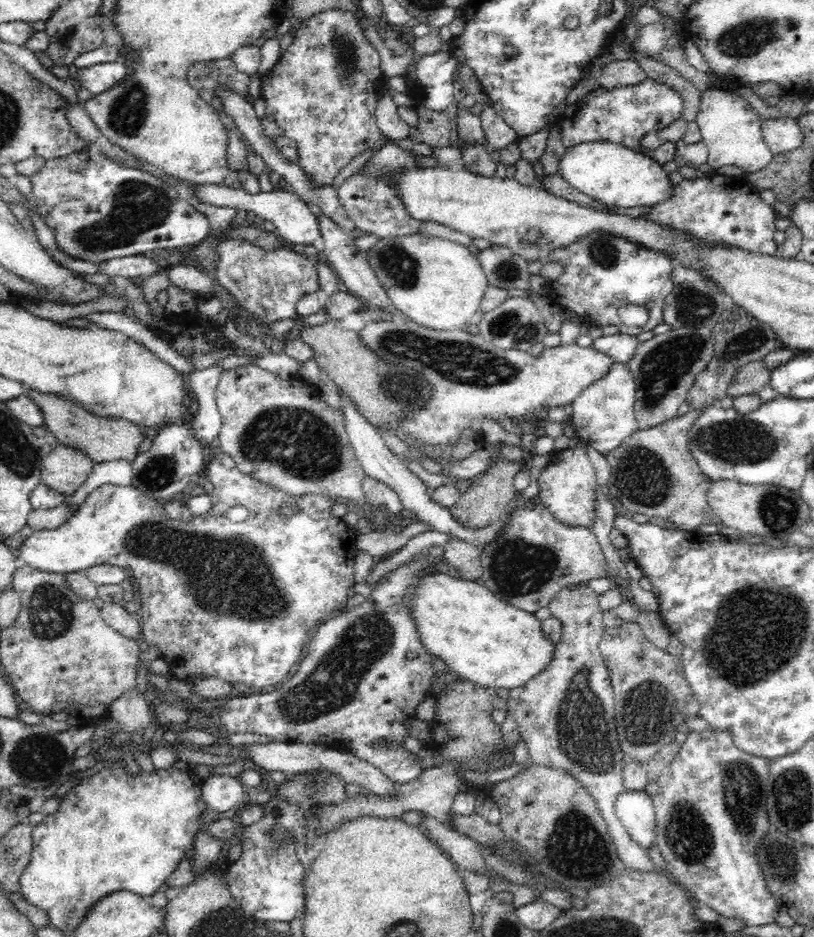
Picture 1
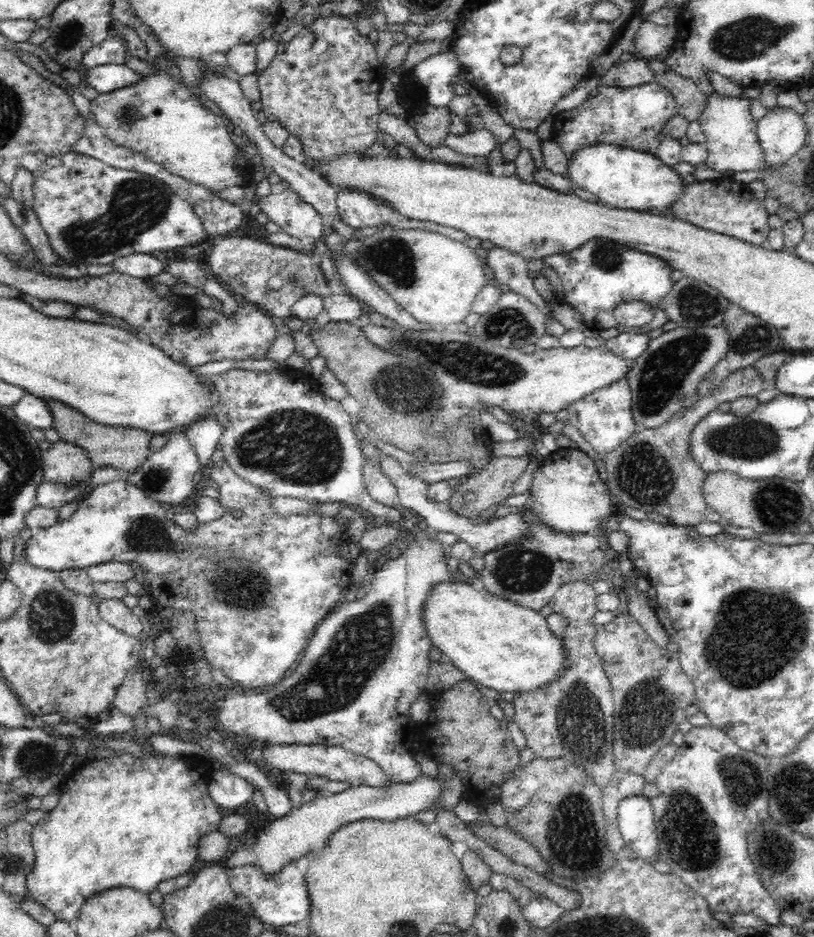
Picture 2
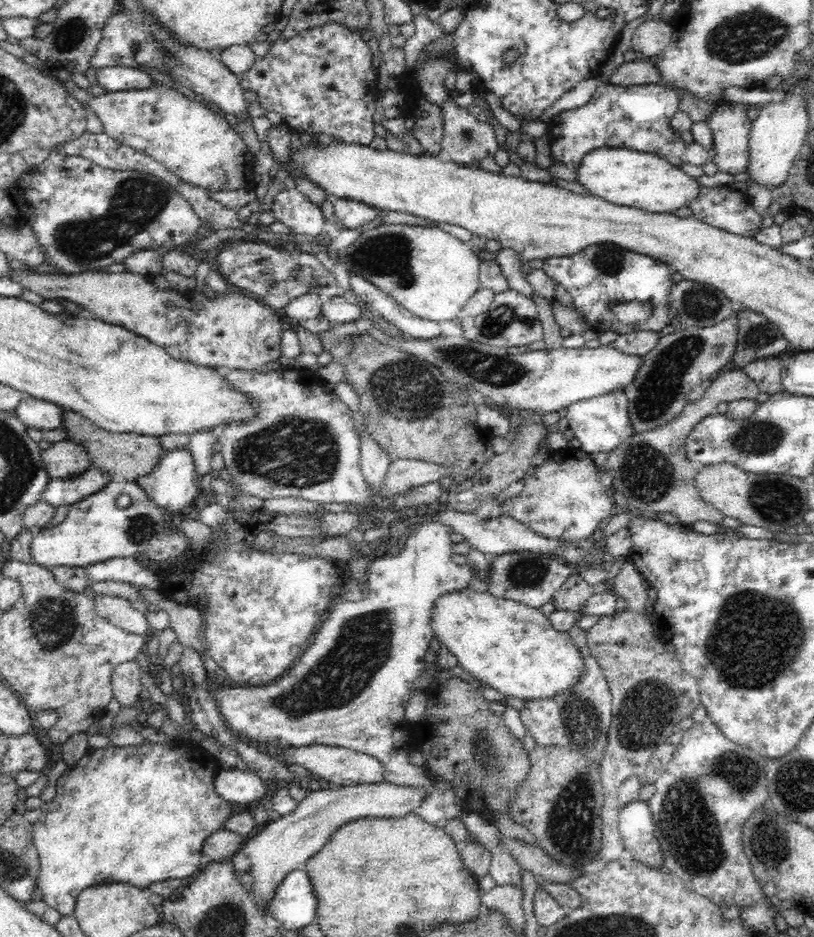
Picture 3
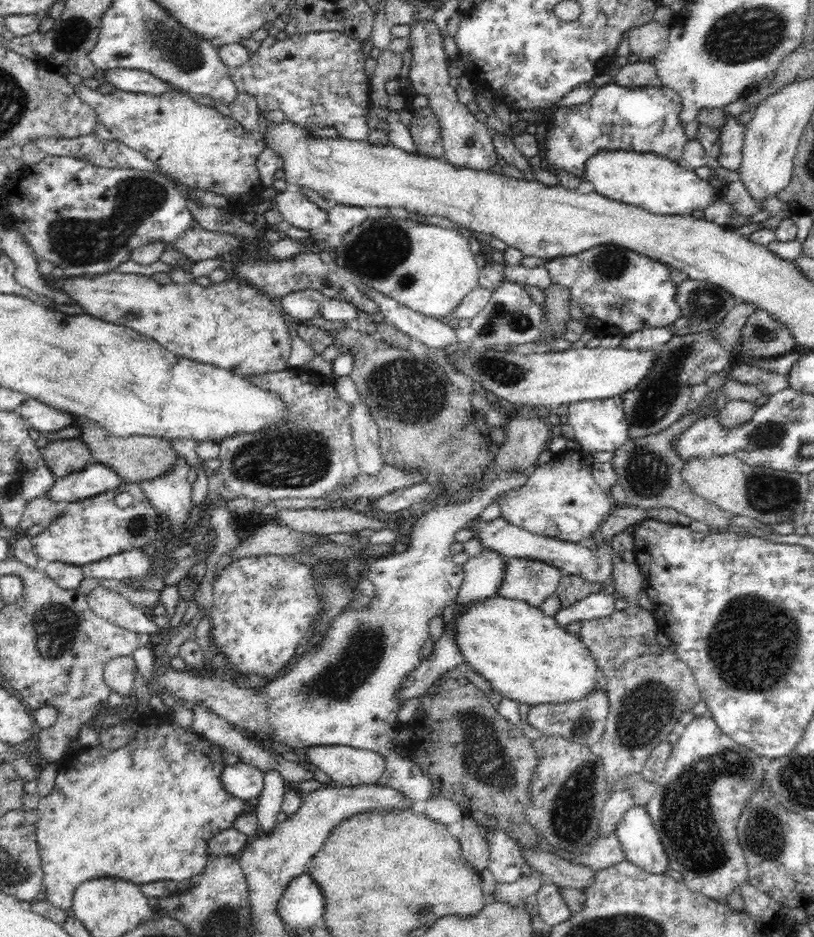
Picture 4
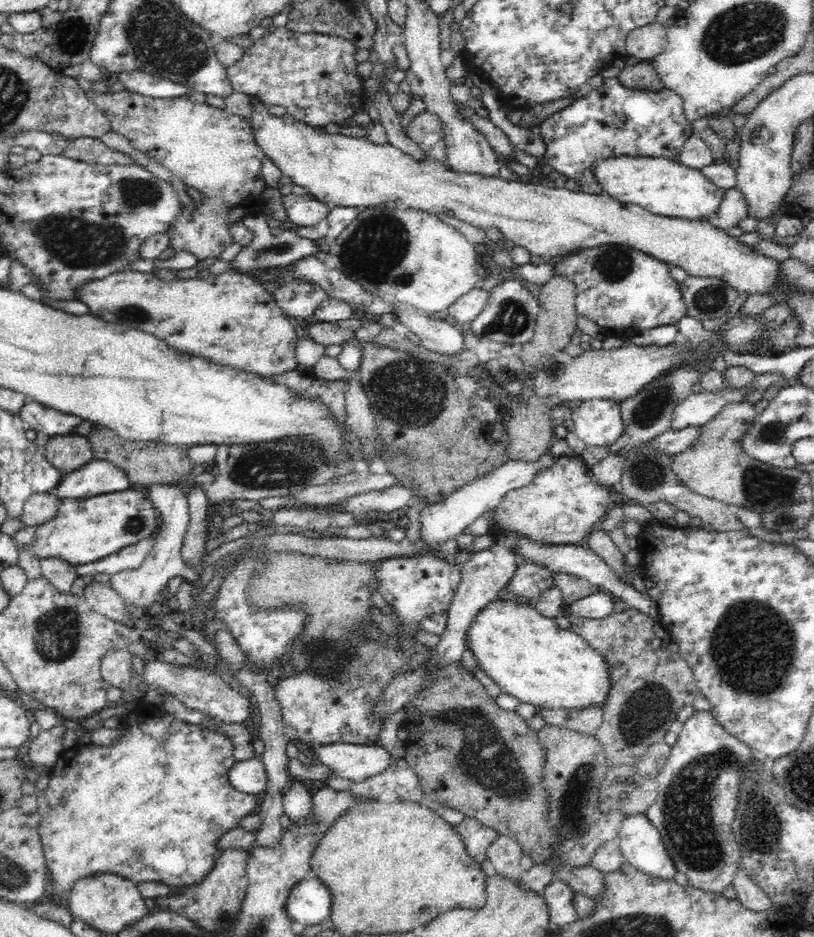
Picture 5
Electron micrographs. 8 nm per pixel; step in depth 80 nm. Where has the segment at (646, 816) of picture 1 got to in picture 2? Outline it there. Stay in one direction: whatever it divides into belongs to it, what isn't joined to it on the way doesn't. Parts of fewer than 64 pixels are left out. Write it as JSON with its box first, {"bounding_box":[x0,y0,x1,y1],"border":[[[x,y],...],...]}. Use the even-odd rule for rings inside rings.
{"bounding_box":[617,795,659,860],"border":[[[644,795],[623,797],[618,803],[617,813],[619,831],[636,859],[656,860],[659,849],[650,799]]]}

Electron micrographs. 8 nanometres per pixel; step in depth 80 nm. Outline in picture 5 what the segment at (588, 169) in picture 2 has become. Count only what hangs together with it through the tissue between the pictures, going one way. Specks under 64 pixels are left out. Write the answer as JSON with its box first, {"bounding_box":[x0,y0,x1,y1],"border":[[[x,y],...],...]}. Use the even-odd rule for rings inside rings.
{"bounding_box":[595,157,725,220],"border":[[[614,157],[598,162],[595,174],[606,195],[626,204],[641,206],[660,217],[708,220],[716,214],[725,193],[723,188],[702,175],[701,170],[664,157]]]}

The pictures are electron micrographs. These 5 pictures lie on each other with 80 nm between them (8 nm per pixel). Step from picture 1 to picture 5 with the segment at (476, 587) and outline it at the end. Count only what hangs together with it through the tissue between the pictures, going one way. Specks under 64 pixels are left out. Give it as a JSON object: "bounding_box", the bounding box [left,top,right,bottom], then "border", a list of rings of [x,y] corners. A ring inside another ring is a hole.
{"bounding_box":[466,599,610,712],"border":[[[506,599],[489,602],[474,617],[466,633],[467,648],[472,650],[477,665],[498,684],[501,692],[537,708],[566,709],[582,712],[588,708],[604,708],[610,692],[610,666],[606,658],[592,649],[582,635],[571,629],[560,629],[556,619],[546,618],[533,605]]]}

